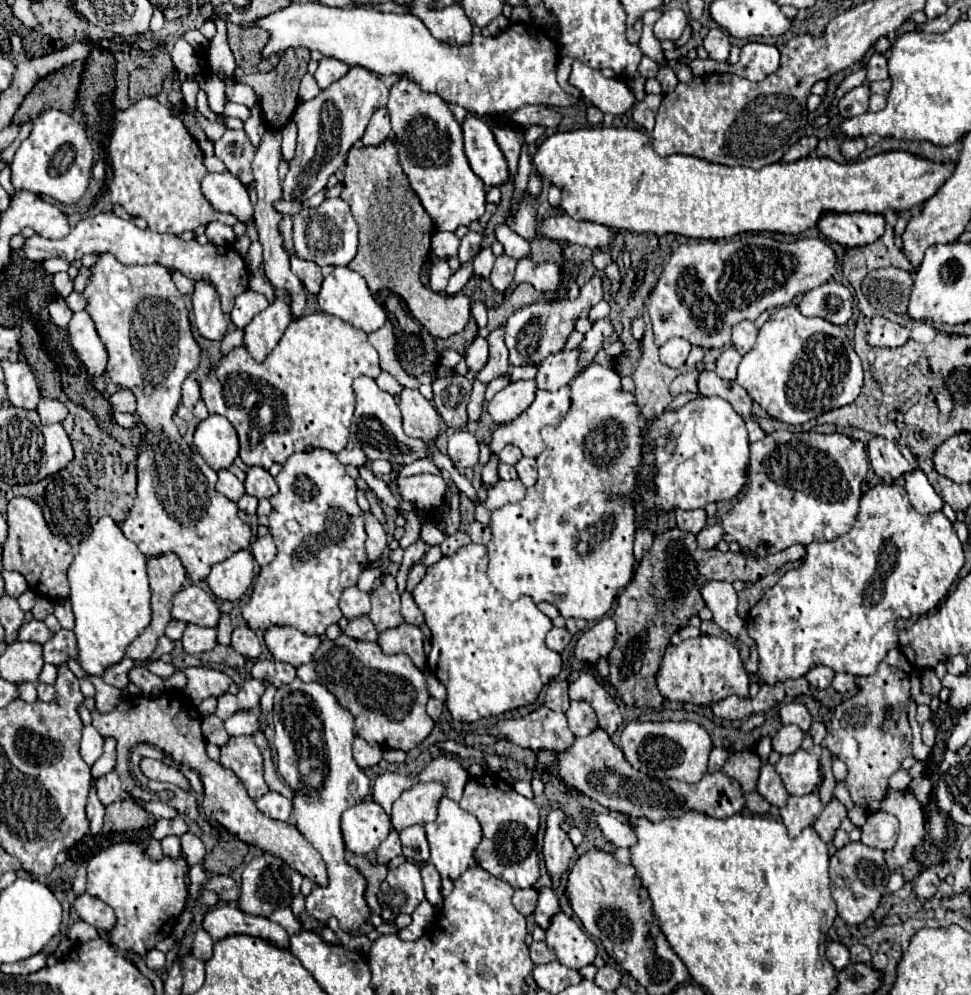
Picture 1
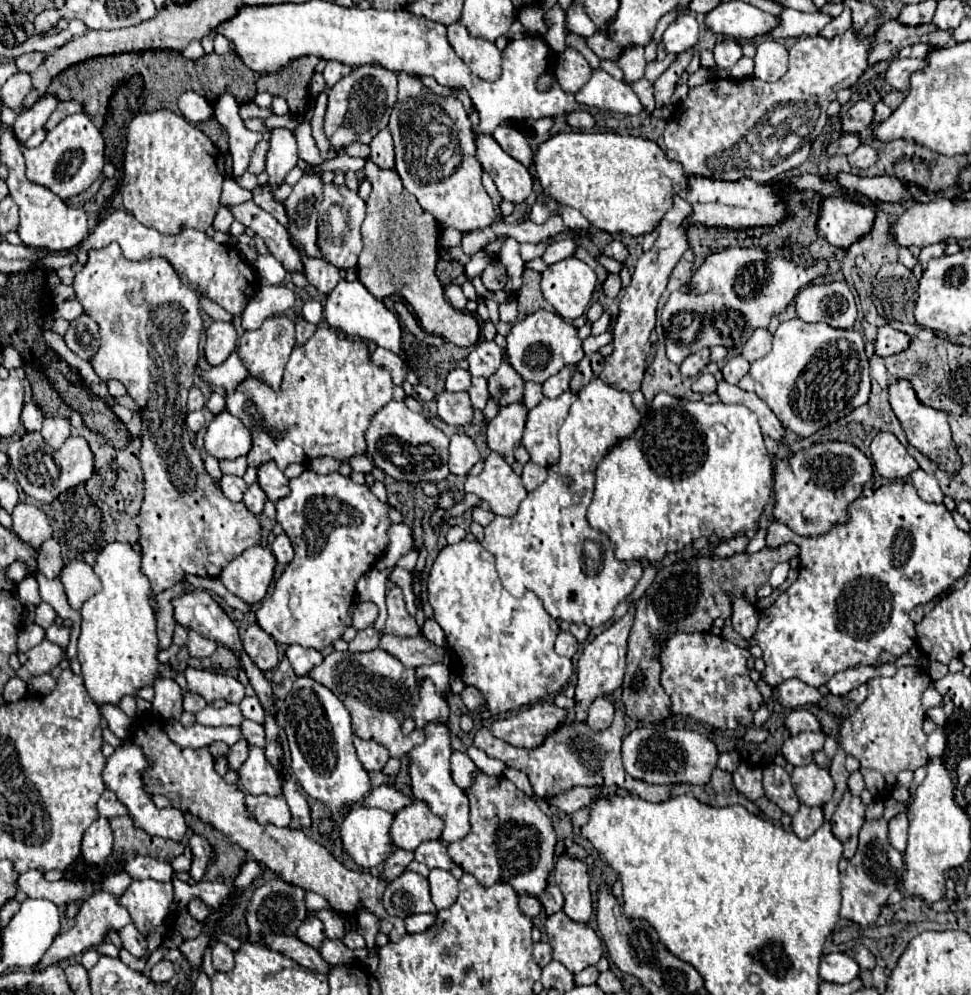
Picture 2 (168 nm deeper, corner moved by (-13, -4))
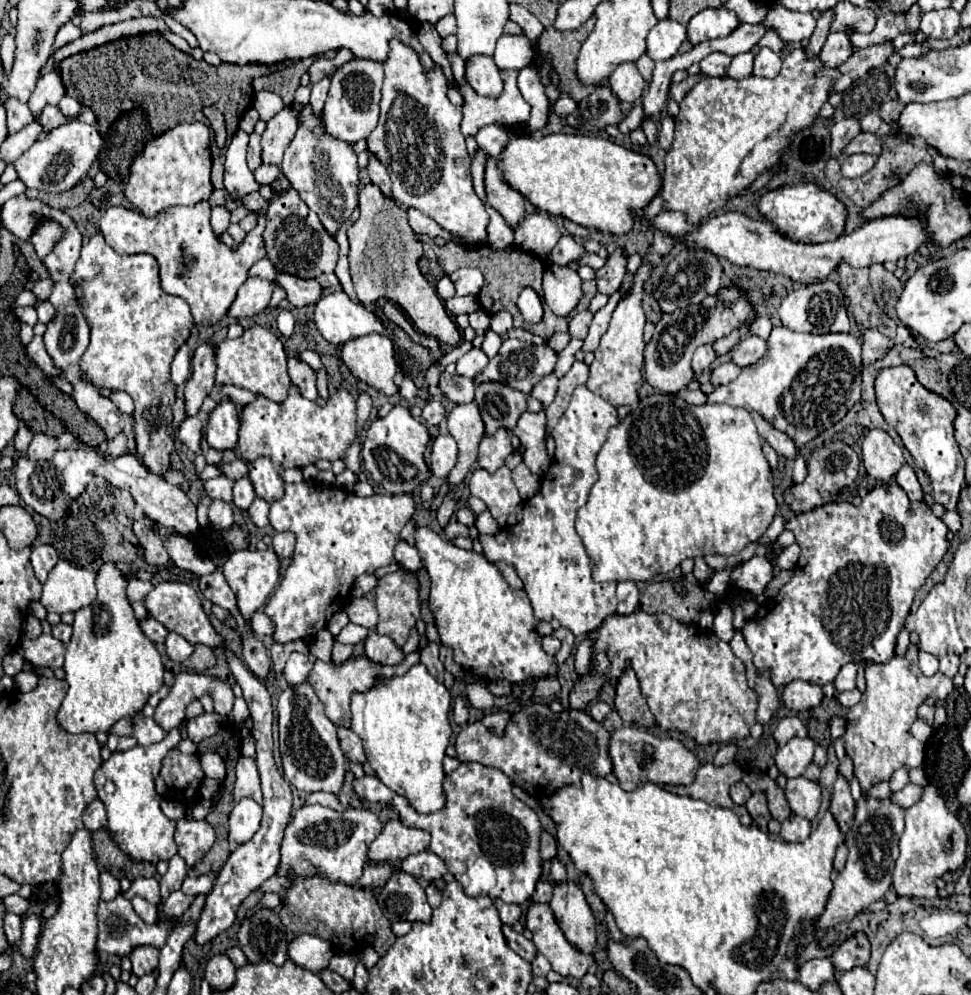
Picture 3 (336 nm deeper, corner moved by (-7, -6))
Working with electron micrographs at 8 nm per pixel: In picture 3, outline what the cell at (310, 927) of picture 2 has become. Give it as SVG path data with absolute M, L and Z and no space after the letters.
M300 935L288 945L288 957L312 973L326 969L332 955L330 943L314 935Z

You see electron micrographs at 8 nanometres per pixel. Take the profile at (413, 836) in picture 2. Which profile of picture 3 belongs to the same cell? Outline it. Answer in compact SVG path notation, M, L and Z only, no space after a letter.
M392 819L384 825L382 833L368 847L368 861L372 863L396 863L414 855L416 851L426 851L430 843L430 833L422 829L410 829Z

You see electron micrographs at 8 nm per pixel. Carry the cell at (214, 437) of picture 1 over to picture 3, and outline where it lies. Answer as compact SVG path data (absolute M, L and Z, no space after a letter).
M230 399L220 401L210 413L210 421L206 429L208 445L220 451L234 449L238 443L238 427L240 427L240 417L236 405Z

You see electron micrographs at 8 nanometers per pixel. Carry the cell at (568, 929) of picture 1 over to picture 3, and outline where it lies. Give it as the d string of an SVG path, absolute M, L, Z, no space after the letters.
M532 903L526 913L526 929L534 935L532 941L536 949L550 961L552 969L558 971L562 977L576 977L580 979L588 967L592 965L592 957L574 949L566 937L562 935L550 905L546 903Z

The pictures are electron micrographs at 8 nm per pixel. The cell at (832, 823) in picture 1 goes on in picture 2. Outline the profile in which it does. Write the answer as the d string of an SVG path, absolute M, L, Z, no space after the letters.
M846 791L840 805L836 807L832 815L830 825L832 825L832 833L840 841L846 841L848 837L858 835L860 827L864 825L864 805L860 797L854 797L850 795L850 791Z

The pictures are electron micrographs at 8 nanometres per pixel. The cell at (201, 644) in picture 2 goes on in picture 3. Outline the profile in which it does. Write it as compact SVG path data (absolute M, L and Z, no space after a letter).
M168 633L168 639L166 639L166 653L172 661L176 663L182 663L186 661L194 651L194 645L190 645L182 635L178 633Z

